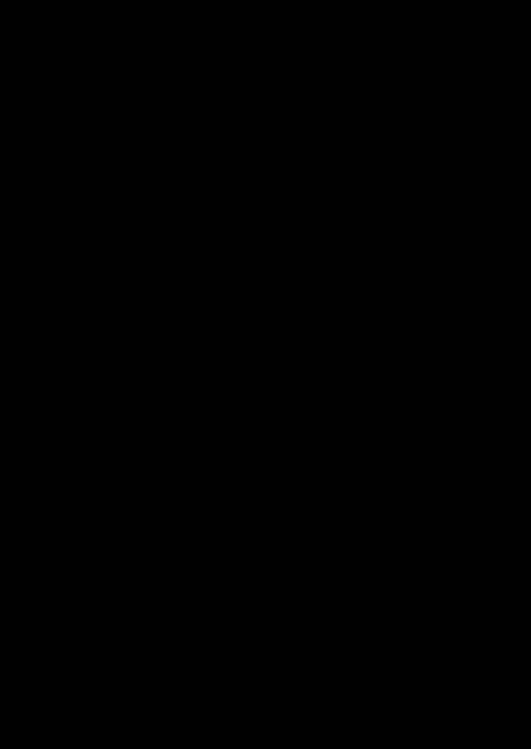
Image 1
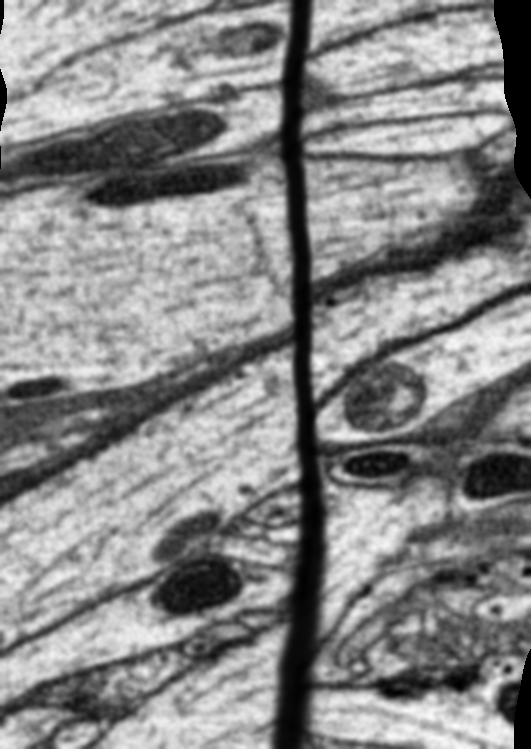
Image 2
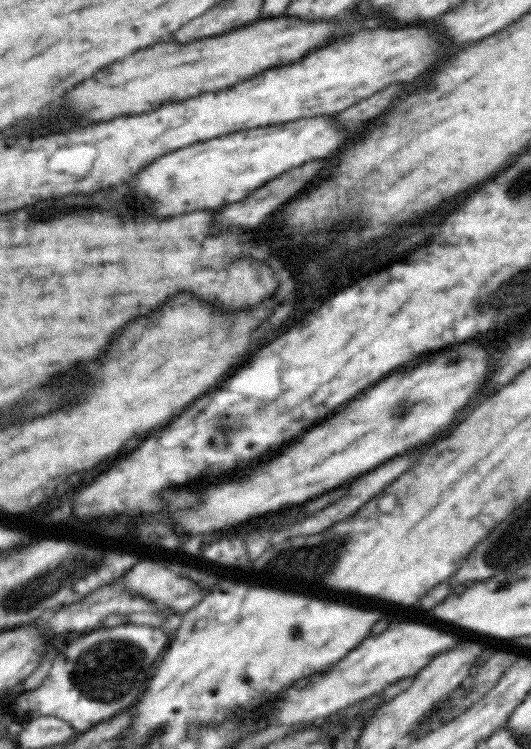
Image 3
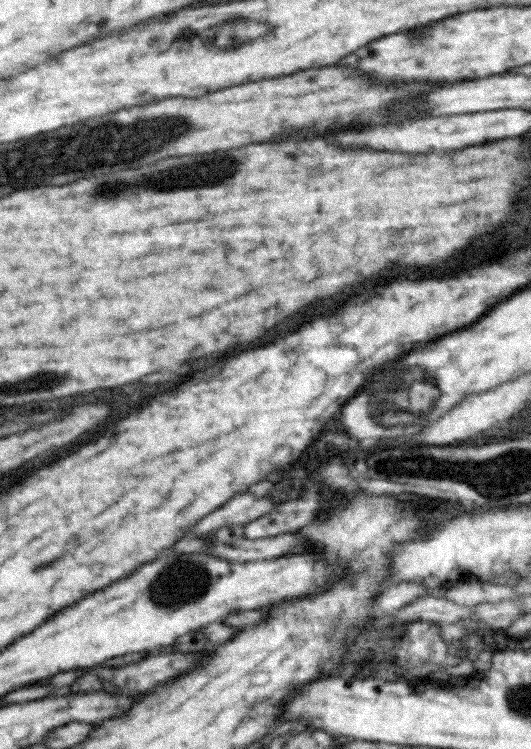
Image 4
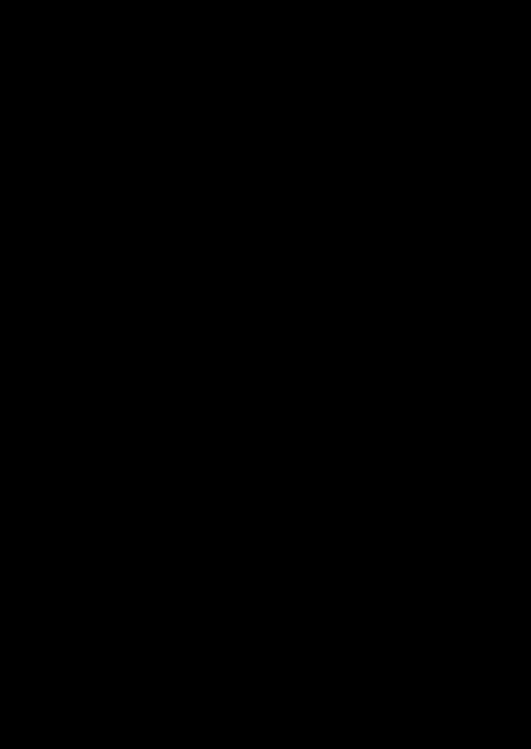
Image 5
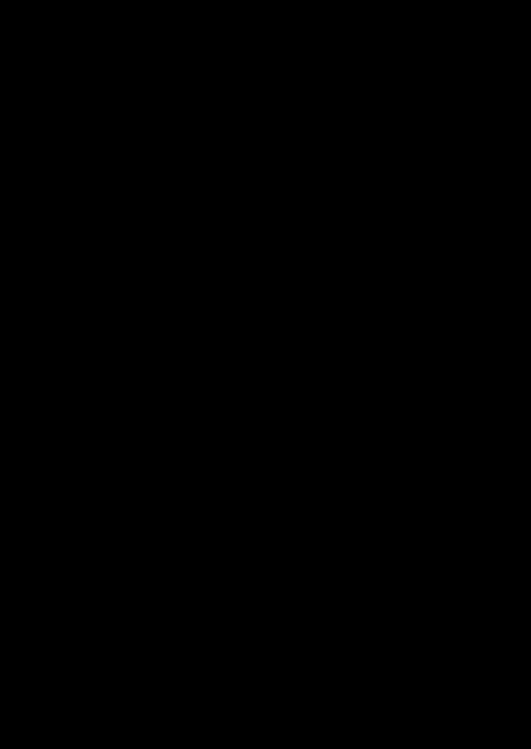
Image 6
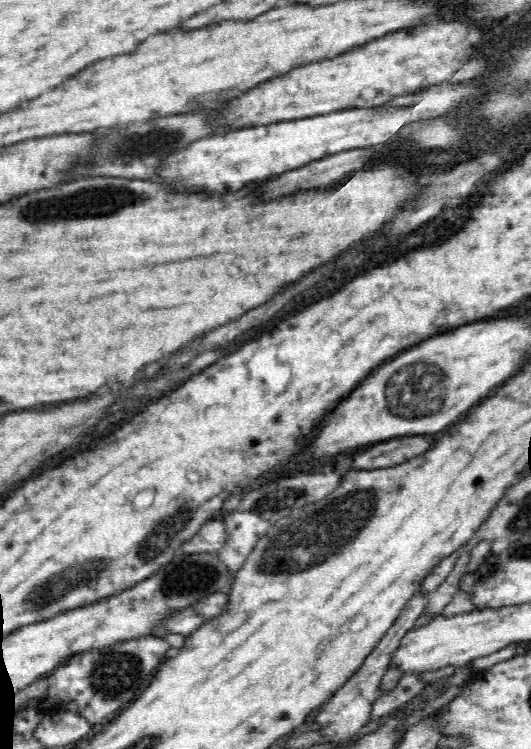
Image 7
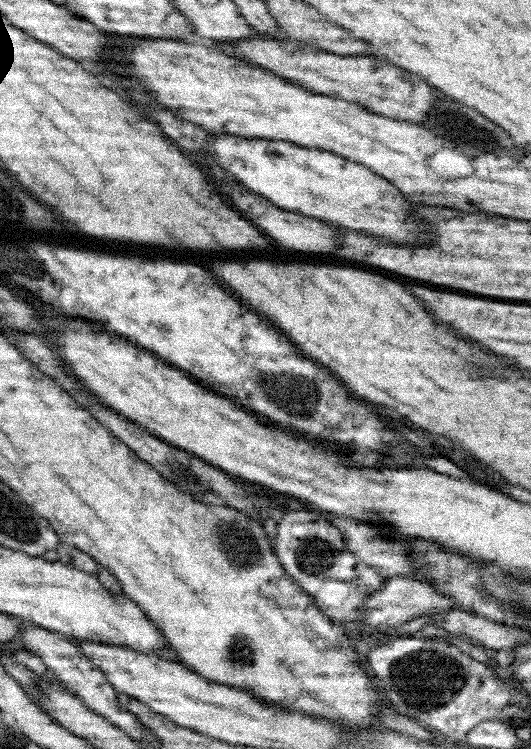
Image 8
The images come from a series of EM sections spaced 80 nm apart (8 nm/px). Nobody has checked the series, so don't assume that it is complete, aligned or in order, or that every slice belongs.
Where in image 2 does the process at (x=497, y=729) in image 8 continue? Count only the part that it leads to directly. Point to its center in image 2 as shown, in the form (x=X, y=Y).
(x=76, y=736)

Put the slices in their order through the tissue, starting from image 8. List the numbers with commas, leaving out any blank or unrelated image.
8, 3, 7, 2, 4

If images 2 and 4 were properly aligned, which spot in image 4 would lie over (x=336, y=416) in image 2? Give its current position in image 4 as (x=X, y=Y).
(x=358, y=417)

